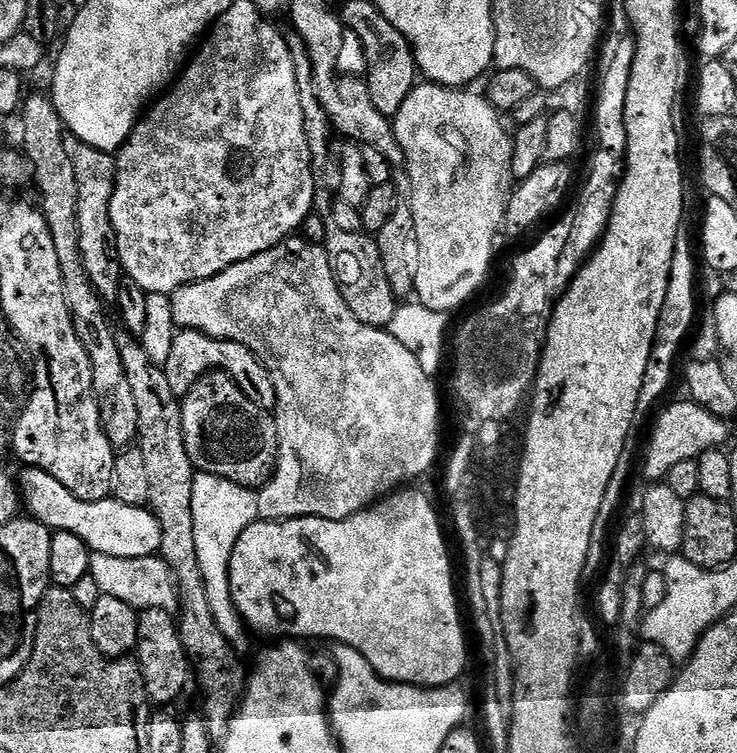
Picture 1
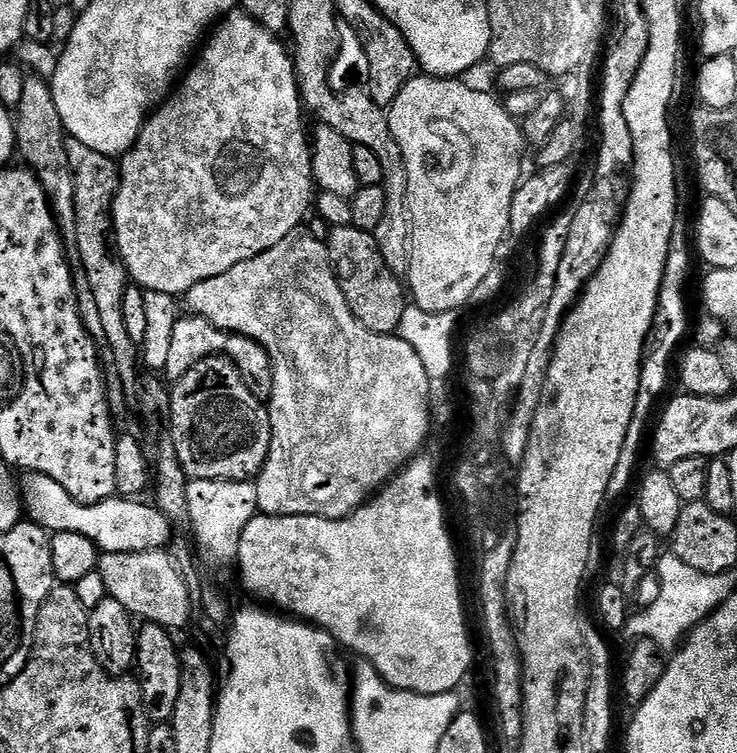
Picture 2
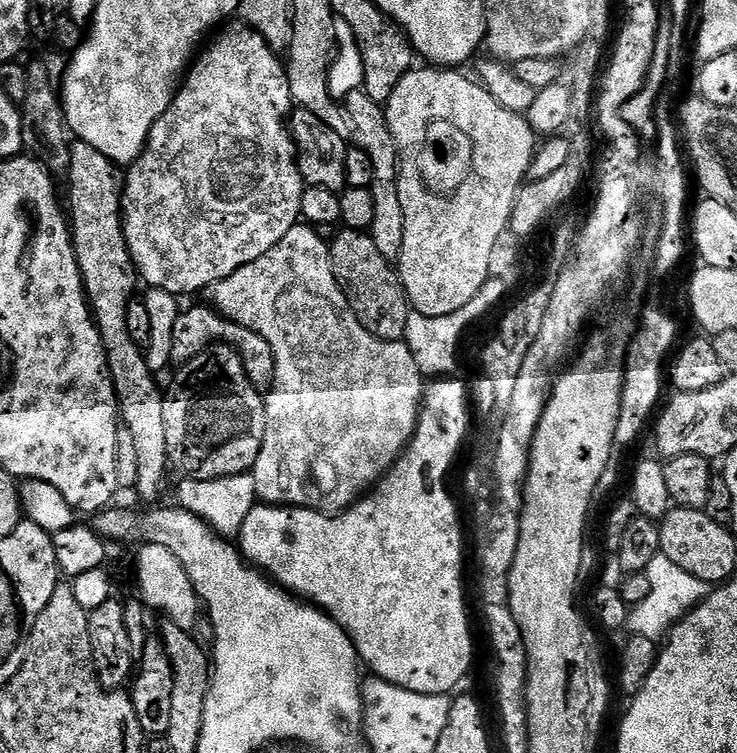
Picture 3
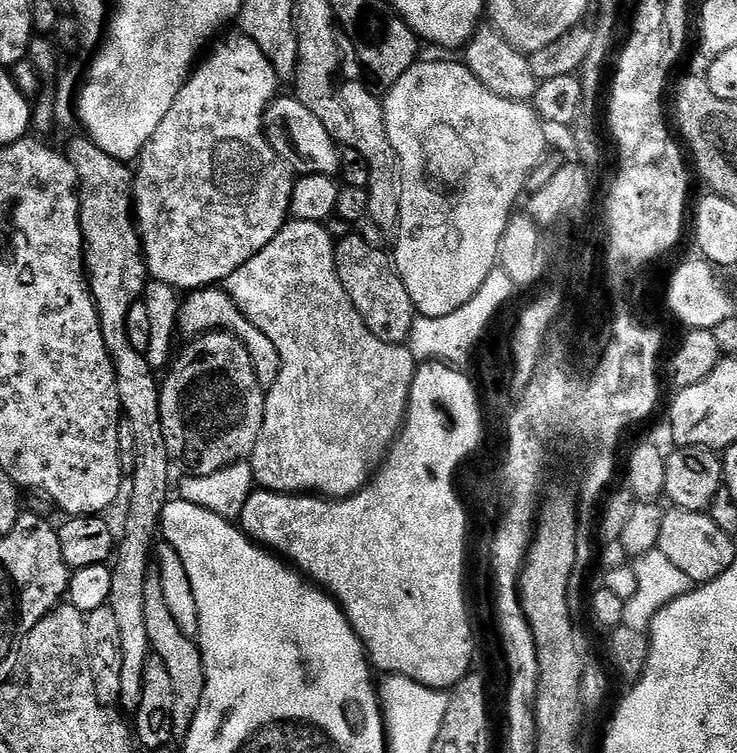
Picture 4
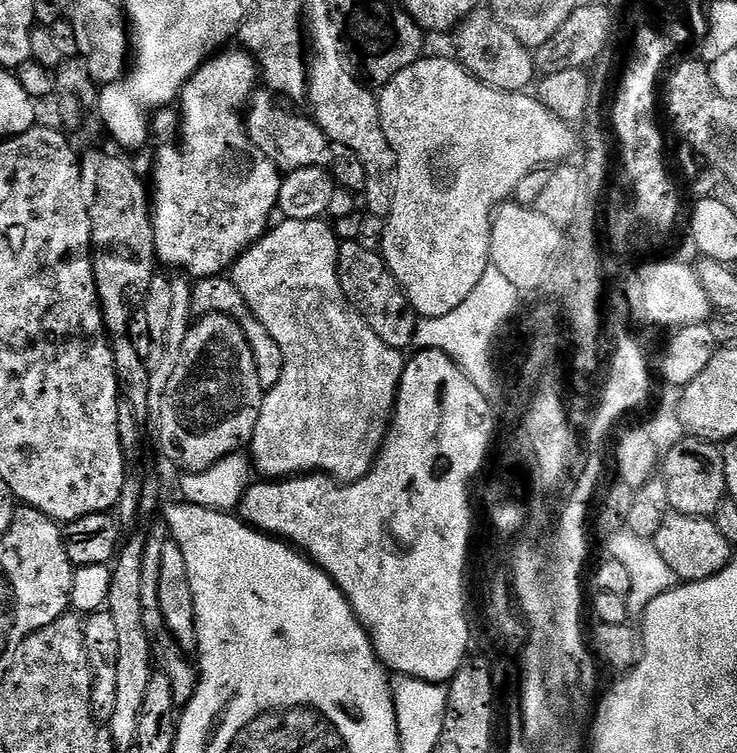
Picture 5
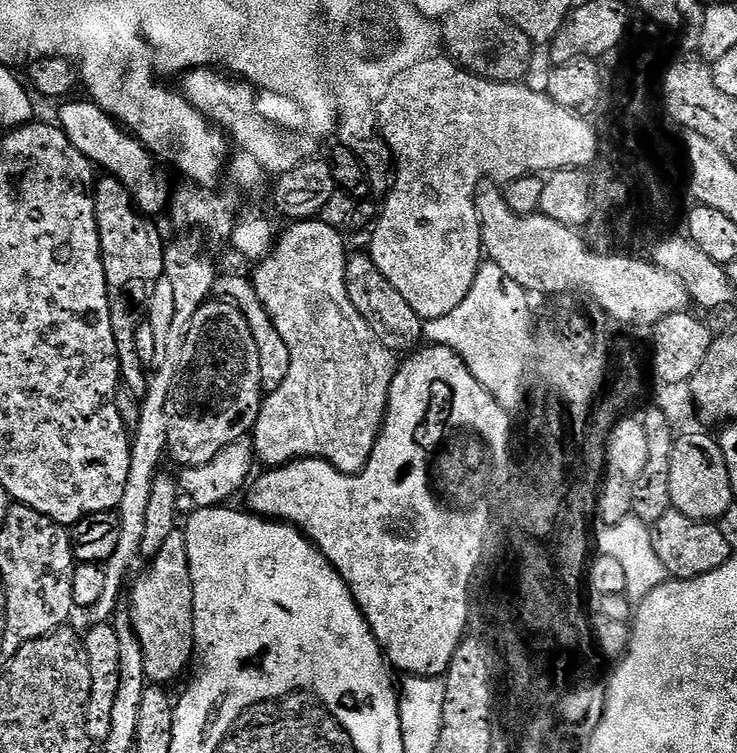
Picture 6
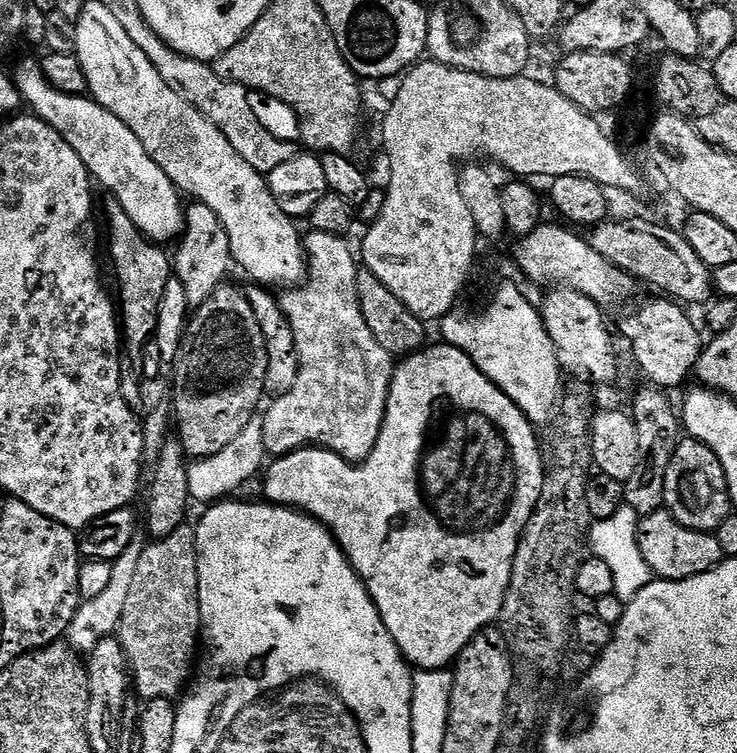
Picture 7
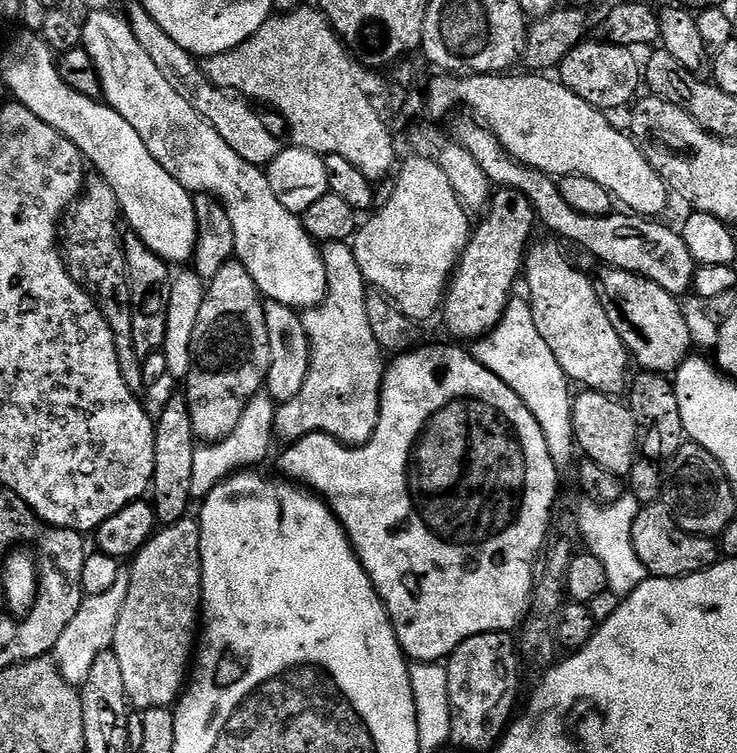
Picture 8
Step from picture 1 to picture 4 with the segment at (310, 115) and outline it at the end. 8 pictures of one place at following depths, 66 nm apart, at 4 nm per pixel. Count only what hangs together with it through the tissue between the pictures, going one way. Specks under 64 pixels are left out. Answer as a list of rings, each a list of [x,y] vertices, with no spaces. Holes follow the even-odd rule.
[[[358,235],[337,241],[335,269],[347,297],[366,322],[367,328],[380,341],[404,344],[413,328],[416,311],[406,291],[405,283],[397,274],[391,255],[370,244]]]

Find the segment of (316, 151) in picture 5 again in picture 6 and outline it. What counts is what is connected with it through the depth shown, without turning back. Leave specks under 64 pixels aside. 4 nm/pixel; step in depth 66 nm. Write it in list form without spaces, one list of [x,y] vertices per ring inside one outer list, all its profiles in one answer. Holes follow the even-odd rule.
[[[215,67],[192,68],[179,77],[179,91],[185,100],[194,105],[201,114],[211,118],[223,129],[229,137],[236,139],[236,148],[254,158],[264,167],[265,173],[279,178],[302,166],[308,160],[317,159],[317,137],[307,131],[283,132],[276,124],[271,124],[262,113],[256,109],[257,89],[247,82],[237,82],[235,79],[227,80],[224,76],[216,73]],[[236,83],[236,84],[235,84]],[[216,120],[217,121],[216,121]],[[224,128],[225,129],[224,129]],[[228,132],[229,133],[228,133]]]

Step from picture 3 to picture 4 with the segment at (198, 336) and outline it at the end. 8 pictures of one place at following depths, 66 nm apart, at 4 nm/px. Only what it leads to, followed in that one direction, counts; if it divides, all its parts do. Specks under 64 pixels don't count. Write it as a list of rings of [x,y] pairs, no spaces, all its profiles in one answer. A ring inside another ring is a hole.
[[[213,286],[189,291],[183,297],[180,305],[176,326],[179,335],[188,336],[187,338],[195,338],[205,332],[221,330],[234,334],[238,338],[238,342],[242,342],[242,346],[246,346],[246,350],[254,362],[258,382],[263,388],[266,390],[273,388],[278,382],[278,374],[282,370],[282,358],[278,358],[278,350],[275,348],[274,342],[270,342],[270,338],[266,338],[266,334],[262,334],[262,330],[258,330],[258,326],[254,326],[254,322],[250,322],[246,318],[246,314],[242,314],[238,310],[238,306],[234,306],[234,302],[223,287]]]

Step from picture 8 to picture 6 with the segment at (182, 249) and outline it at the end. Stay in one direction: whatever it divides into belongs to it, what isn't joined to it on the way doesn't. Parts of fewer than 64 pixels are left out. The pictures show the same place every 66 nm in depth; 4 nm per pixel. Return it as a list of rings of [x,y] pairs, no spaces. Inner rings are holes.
[[[67,101],[60,112],[60,127],[70,138],[70,142],[93,165],[100,167],[105,173],[116,176],[127,186],[133,195],[136,207],[147,216],[155,216],[167,207],[170,196],[168,190],[159,184],[154,172],[154,160],[151,153],[129,131],[98,107],[94,102]]]

